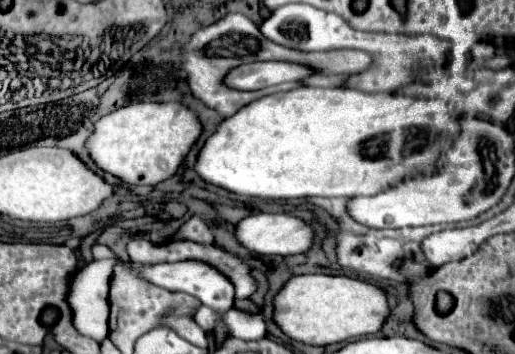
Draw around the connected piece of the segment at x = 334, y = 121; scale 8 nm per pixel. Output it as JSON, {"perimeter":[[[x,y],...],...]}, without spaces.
{"perimeter":[[[297,87],[285,93],[261,97],[241,107],[235,115],[223,119],[217,125],[217,131],[203,143],[195,161],[195,173],[205,183],[229,193],[271,201],[375,195],[377,191],[397,183],[397,179],[413,175],[413,171],[427,175],[431,163],[439,157],[445,145],[449,145],[447,139],[453,141],[455,133],[455,119],[447,103],[439,99],[413,99],[397,93],[365,95],[343,87]]]}

